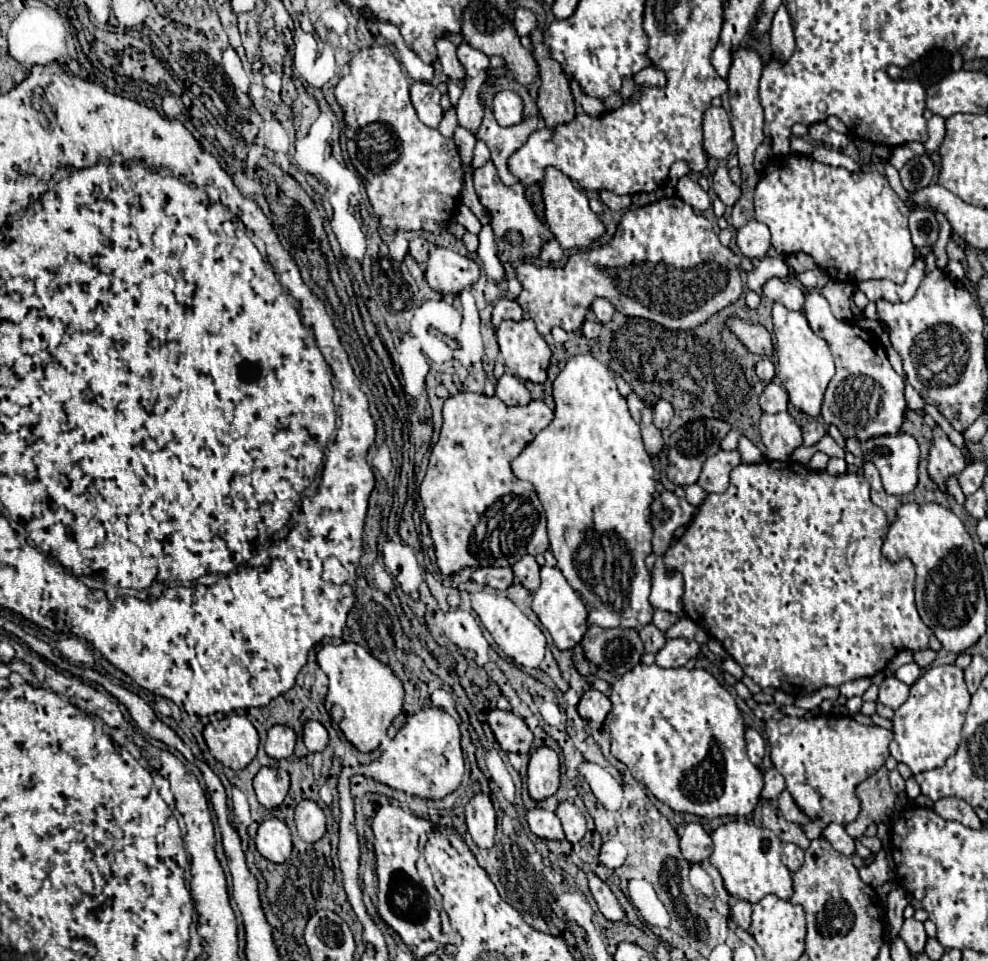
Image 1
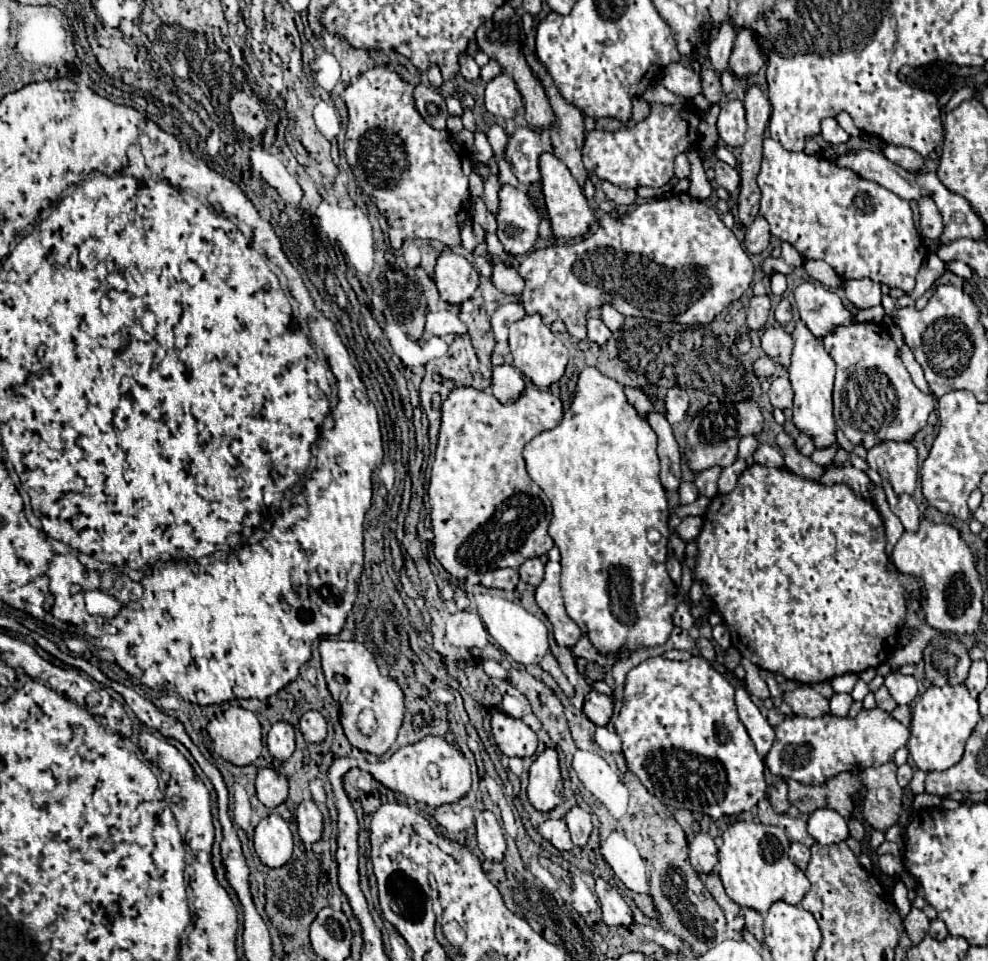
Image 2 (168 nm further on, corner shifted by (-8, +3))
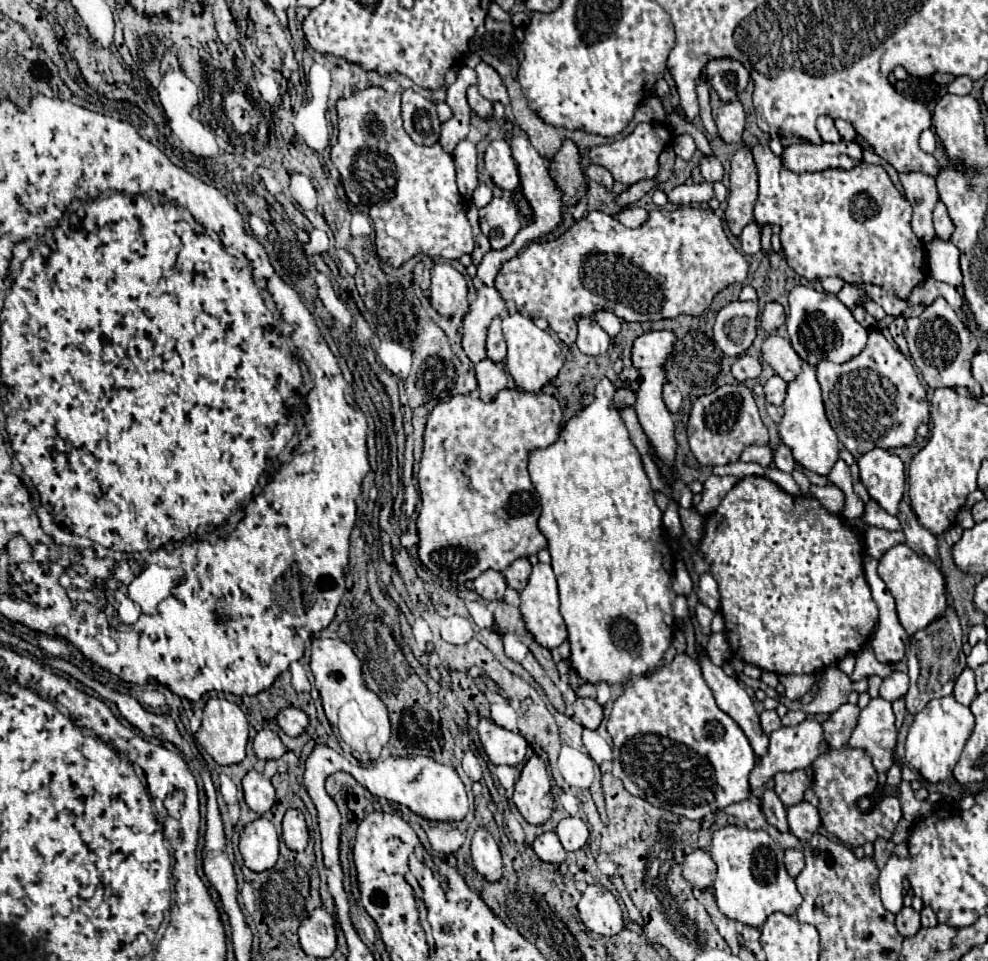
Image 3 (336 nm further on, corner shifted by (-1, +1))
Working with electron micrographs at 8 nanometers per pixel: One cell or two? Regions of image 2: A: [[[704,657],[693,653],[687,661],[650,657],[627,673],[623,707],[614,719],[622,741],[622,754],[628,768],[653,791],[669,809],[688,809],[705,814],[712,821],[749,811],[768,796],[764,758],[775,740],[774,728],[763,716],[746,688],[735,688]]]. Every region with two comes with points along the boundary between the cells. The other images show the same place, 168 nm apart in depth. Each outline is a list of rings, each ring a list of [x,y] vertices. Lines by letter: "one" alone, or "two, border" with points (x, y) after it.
A: two, border (736, 688), (734, 690), (734, 702), (738, 718), (752, 740), (756, 752), (763, 758)

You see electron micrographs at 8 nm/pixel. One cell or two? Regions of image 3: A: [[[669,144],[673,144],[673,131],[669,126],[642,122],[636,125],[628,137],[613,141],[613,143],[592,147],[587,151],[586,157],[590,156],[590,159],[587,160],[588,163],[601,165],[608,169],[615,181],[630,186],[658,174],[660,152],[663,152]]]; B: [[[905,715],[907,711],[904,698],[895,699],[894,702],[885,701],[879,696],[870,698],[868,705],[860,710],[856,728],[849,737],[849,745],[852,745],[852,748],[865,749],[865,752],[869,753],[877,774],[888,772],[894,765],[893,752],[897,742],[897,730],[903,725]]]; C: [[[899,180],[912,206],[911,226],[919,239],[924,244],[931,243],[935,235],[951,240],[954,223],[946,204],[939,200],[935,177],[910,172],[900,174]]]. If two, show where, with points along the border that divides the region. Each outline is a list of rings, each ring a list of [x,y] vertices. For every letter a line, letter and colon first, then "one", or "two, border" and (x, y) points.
A: one
B: two, border (891, 702), (891, 711), (894, 716), (896, 730)
C: two, border (938, 199), (932, 211), (932, 225), (935, 234)

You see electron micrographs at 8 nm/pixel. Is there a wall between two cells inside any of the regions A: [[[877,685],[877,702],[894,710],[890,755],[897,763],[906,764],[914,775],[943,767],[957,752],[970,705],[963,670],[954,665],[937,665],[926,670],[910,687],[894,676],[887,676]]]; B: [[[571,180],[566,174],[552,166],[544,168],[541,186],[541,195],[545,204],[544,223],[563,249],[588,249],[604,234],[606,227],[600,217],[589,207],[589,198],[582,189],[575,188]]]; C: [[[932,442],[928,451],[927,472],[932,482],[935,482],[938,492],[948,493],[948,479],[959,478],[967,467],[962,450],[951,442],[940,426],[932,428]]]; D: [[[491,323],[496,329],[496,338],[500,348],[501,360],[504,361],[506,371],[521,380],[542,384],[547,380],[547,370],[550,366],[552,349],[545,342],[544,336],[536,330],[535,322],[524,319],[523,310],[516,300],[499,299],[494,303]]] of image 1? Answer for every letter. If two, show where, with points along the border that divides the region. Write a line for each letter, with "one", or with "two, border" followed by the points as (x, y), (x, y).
A: two, border (910, 687), (906, 700), (894, 711)
B: one
C: one
D: two, border (523, 319), (521, 318), (518, 321), (504, 320), (495, 328)

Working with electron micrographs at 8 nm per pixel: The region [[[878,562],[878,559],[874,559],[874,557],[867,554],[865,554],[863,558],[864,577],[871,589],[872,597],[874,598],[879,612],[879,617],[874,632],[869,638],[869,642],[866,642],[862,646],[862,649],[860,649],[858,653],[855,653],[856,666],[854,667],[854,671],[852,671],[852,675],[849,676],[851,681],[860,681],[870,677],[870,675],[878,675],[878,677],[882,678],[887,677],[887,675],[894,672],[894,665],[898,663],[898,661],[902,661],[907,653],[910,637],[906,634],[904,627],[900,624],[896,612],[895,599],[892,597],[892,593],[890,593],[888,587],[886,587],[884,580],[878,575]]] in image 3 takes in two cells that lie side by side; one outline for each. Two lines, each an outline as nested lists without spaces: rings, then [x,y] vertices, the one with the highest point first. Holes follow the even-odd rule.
[[[867,554],[863,558],[864,577],[879,612],[878,622],[869,643],[877,661],[896,664],[905,658],[910,637],[900,624],[892,593],[878,575],[878,562],[878,559]]]
[[[866,642],[856,656],[856,666],[852,675],[850,675],[851,681],[860,681],[870,675],[878,675],[878,677],[887,677],[895,670],[895,664],[890,663],[880,663],[877,661],[871,644]]]

